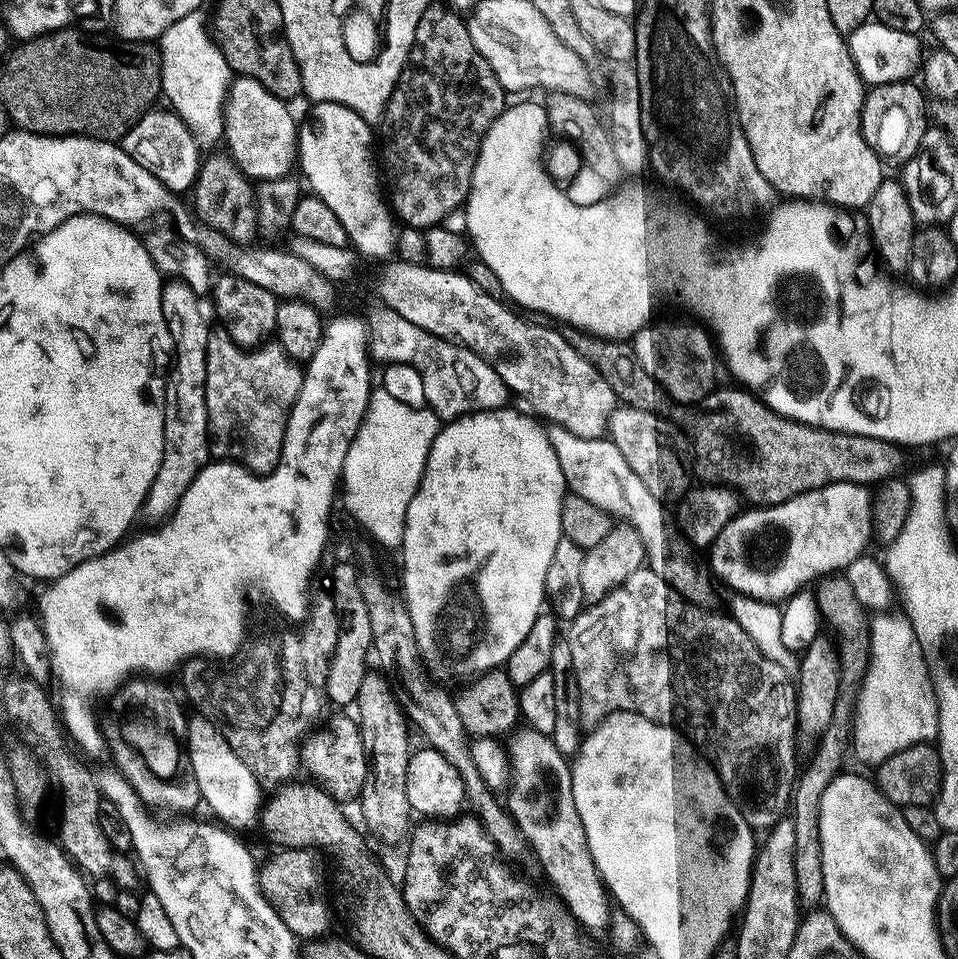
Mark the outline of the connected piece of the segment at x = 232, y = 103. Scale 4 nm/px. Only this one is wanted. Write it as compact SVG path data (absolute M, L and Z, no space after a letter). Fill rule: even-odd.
M245 76L233 79L224 106L224 140L232 161L253 181L282 179L294 168L298 156L298 120L288 108L291 107L270 94L262 82Z

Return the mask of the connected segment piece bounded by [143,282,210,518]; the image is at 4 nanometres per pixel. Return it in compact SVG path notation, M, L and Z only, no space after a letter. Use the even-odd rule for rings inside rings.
M168 282L162 290L162 314L166 318L166 326L172 335L172 352L170 367L166 377L164 389L164 453L162 454L162 466L158 466L158 475L154 478L154 486L150 486L150 494L144 499L143 511L149 512L156 518L167 517L169 512L176 509L176 503L186 492L186 486L194 480L201 468L209 463L208 450L208 415L206 414L206 342L210 325L204 321L200 313L201 304L196 295L189 288L179 282Z

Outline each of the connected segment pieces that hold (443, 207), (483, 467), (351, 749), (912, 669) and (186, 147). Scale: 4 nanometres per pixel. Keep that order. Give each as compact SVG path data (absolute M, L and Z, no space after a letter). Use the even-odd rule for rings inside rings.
M434 2L425 10L422 18L418 18L418 30L414 34L408 63L404 65L390 94L382 117L382 129L388 139L384 144L382 168L386 173L390 208L401 225L417 230L440 226L448 214L467 201L484 135L506 107L505 88L500 85L482 54L478 54L465 19L460 16L459 11L448 6L443 8L440 2Z
M505 406L489 408L487 412L471 412L456 420L447 421L430 446L424 473L418 482L418 490L414 498L410 498L410 510L406 510L404 542L398 549L398 555L404 563L402 599L408 607L410 622L414 626L416 645L429 669L449 668L458 679L466 680L464 682L507 665L510 654L514 654L514 650L518 650L518 645L522 643L522 638L530 634L530 626L534 626L536 619L542 615L543 608L540 607L545 607L546 570L550 570L554 549L562 538L562 502L566 495L562 466L558 466L558 456L550 446L545 429L539 428L535 424L537 421L527 411L524 412L515 412L512 406Z
M336 716L329 728L314 732L302 744L303 767L305 769L308 767L309 774L313 776L309 777L319 782L333 800L355 801L368 780L368 753L364 750L359 723L353 717L351 720L348 716Z
M879 613L869 621L871 658L853 717L852 752L870 768L908 747L938 738L937 696L924 651L907 615L894 613Z
M149 110L123 138L122 147L138 166L150 170L162 186L177 194L184 194L196 183L196 175L200 169L202 150L194 142L188 125L171 110L156 112Z

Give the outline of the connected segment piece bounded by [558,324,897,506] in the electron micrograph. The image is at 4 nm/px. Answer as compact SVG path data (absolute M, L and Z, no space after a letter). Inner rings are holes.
M560 324L558 330L610 382L610 390L614 390L621 405L667 417L683 429L690 441L695 475L697 472L705 485L735 490L749 500L749 505L781 504L803 492L838 482L876 486L895 473L892 471L896 468L897 449L887 440L827 432L824 428L800 424L767 408L763 400L740 386L717 387L702 401L702 406L675 403L659 382L646 374L632 352L631 343L605 340L569 324Z

